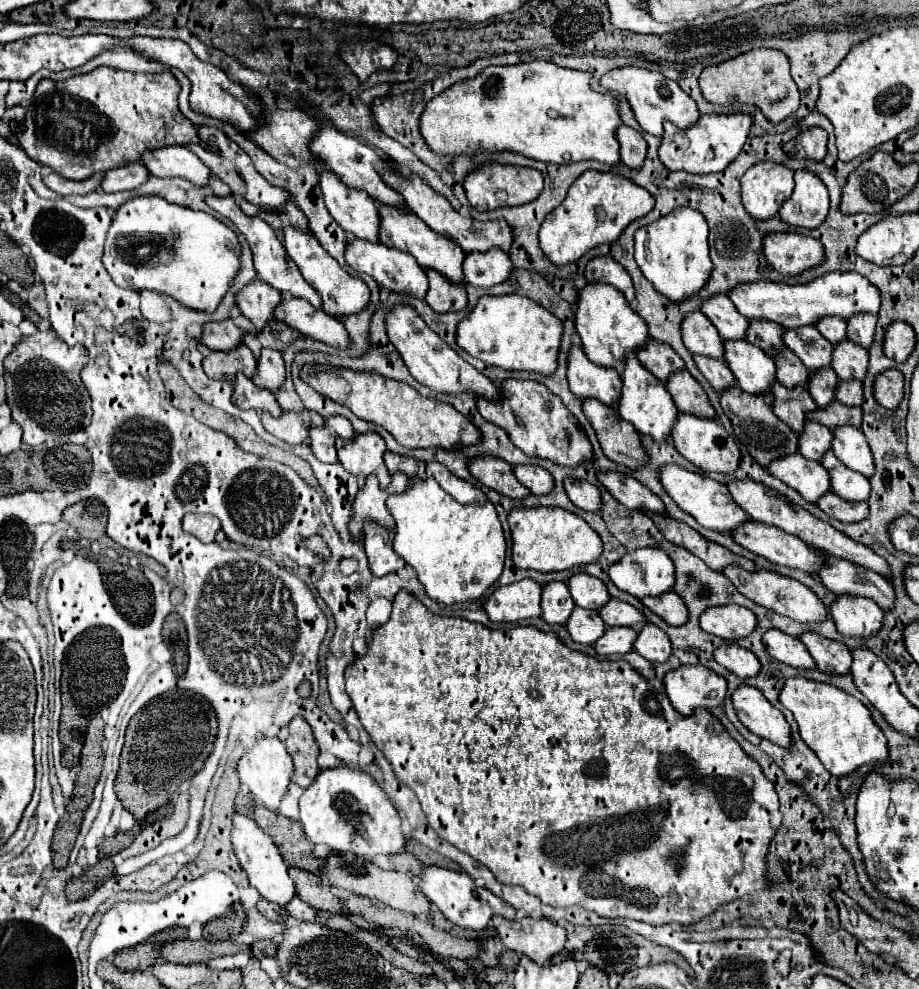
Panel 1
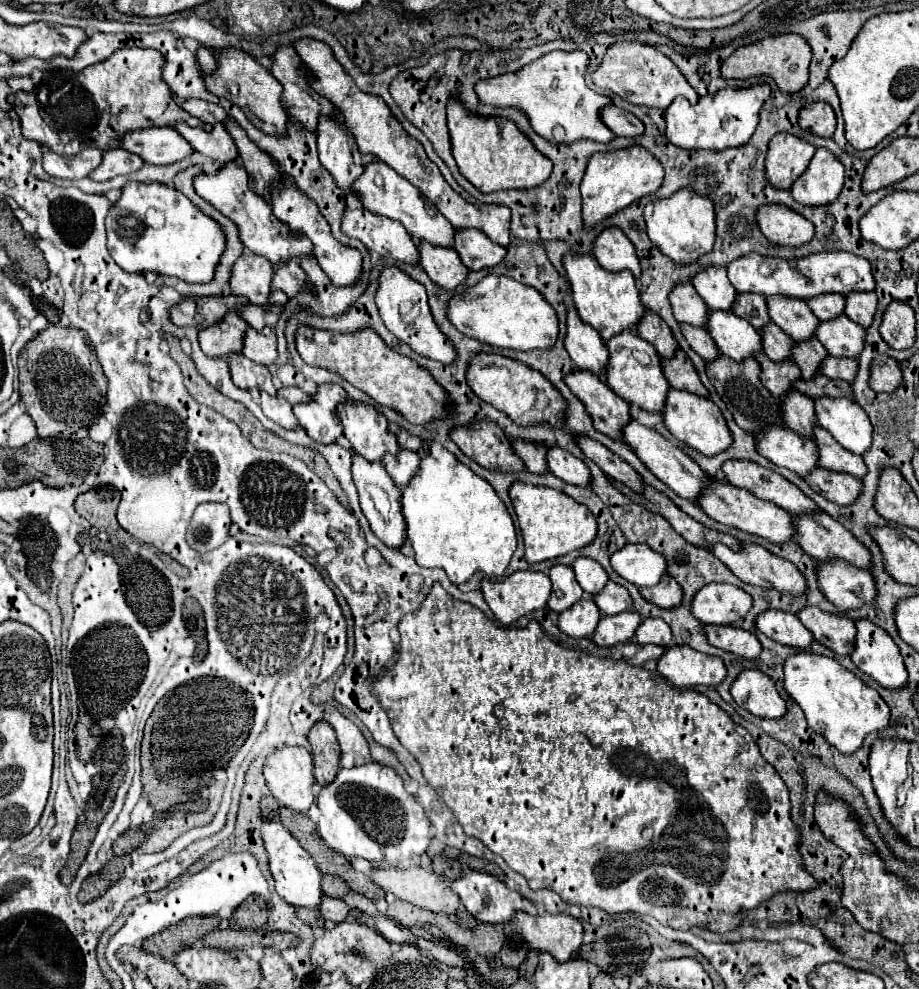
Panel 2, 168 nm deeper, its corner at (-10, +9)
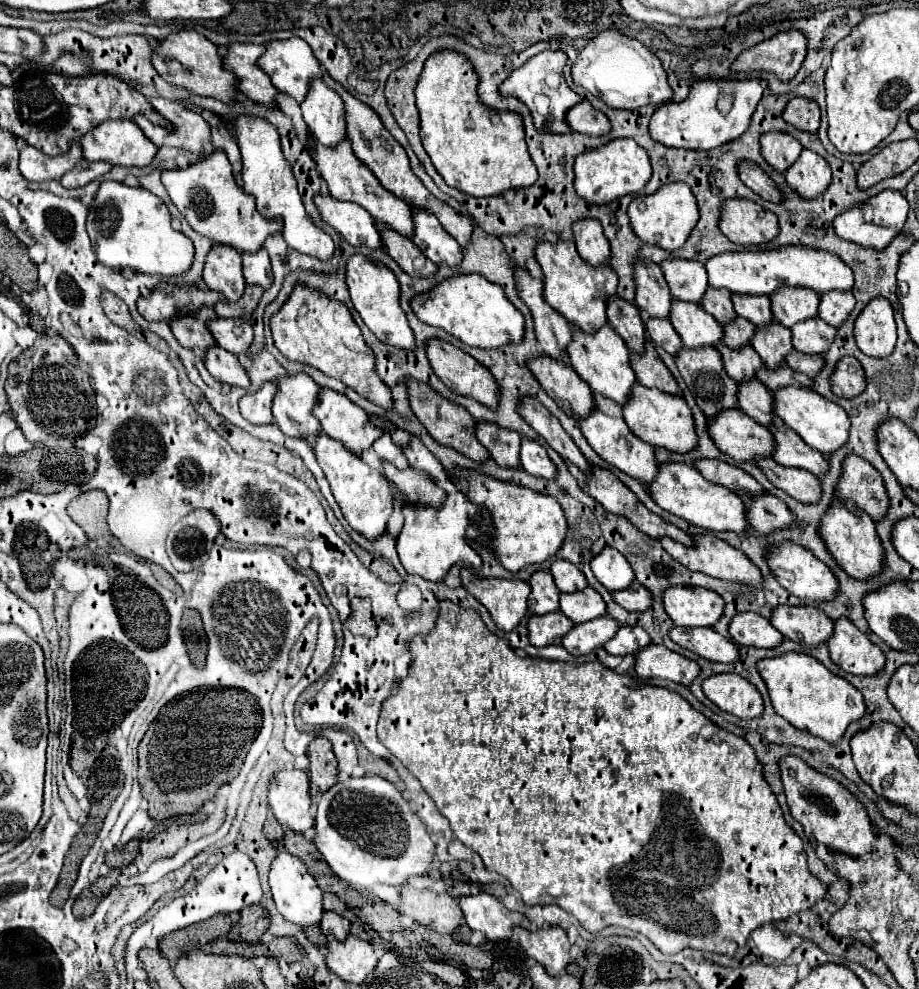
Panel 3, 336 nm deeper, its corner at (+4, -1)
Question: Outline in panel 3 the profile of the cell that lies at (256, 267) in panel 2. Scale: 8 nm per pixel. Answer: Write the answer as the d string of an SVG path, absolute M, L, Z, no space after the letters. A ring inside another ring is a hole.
M212 244L204 262L202 280L210 290L222 292L226 300L236 302L246 286L246 280L242 276L240 252L224 244Z

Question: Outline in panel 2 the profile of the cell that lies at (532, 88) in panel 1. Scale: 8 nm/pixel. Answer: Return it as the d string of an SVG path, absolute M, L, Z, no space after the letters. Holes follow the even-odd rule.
M548 52L516 72L498 74L490 80L478 80L474 90L482 104L496 108L514 106L524 112L536 134L540 134L552 144L572 144L584 138L608 144L616 138L616 134L608 126L604 126L600 114L606 106L612 104L612 100L586 86L586 70L586 52ZM558 128L564 130L564 138L554 136Z

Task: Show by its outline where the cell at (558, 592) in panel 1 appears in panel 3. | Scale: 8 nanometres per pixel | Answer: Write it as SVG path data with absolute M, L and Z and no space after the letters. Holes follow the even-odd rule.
M534 572L530 578L532 592L528 596L528 612L532 614L546 614L558 610L560 592L550 576L550 572Z

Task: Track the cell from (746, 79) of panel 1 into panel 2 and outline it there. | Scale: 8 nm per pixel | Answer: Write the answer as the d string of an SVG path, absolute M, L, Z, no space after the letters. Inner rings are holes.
M782 34L758 40L744 48L738 48L732 56L728 56L722 66L720 74L726 80L748 80L754 76L770 76L782 94L796 94L808 84L808 66L810 66L812 50L804 38L798 34Z

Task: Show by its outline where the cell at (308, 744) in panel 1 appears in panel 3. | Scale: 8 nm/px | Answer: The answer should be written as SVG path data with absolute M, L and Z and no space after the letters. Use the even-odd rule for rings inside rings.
M316 738L308 748L310 758L310 794L324 794L336 784L338 760L332 752L332 744L326 738Z

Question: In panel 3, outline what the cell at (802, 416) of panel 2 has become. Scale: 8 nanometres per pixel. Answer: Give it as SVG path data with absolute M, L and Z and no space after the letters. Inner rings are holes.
M756 378L738 384L738 408L748 416L752 416L762 426L770 426L770 420L774 416L772 394Z

